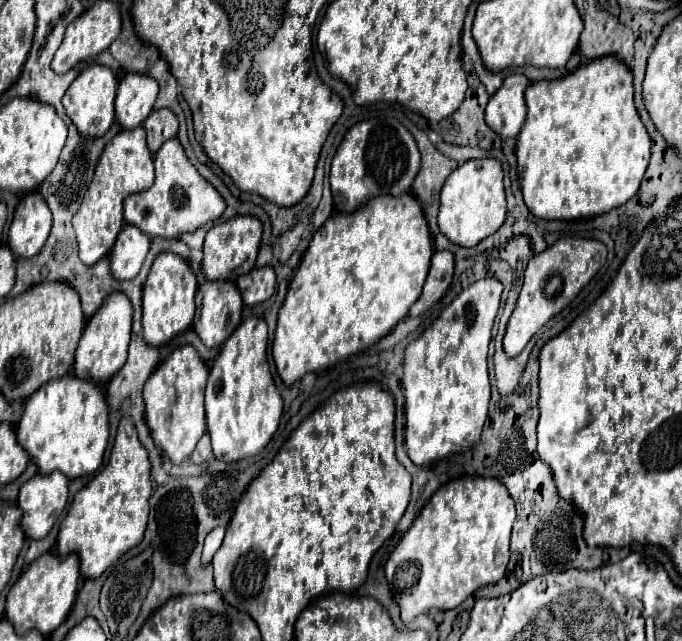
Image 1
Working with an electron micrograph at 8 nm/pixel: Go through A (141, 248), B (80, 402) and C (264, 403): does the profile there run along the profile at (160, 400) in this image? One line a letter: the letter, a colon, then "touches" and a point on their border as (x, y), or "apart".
A: apart
B: apart
C: touches (204, 400)

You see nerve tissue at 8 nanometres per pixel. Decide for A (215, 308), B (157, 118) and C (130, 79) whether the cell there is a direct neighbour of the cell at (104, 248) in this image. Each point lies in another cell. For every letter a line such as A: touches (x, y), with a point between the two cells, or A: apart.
A: apart
B: touches (146, 140)
C: touches (131, 128)

